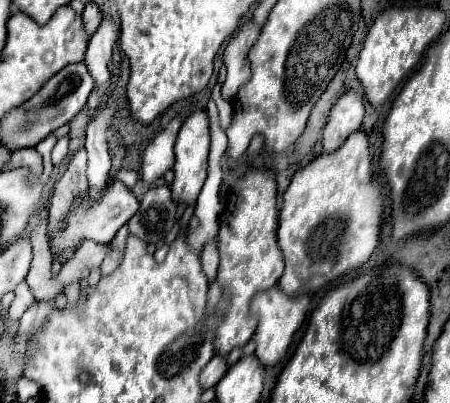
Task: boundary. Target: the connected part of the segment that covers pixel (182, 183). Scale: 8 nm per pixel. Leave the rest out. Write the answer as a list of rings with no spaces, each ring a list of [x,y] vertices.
[[[196,110],[184,120],[184,124],[178,132],[178,138],[176,138],[176,146],[174,146],[176,162],[174,162],[174,182],[172,182],[170,190],[172,190],[172,198],[176,198],[176,202],[196,204],[196,198],[206,180],[208,152],[210,152],[210,118],[204,110]]]

